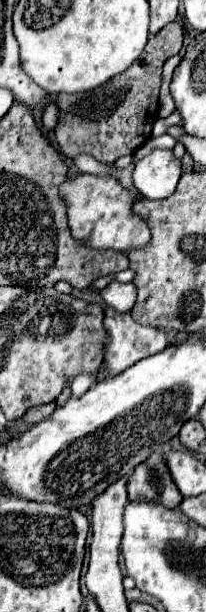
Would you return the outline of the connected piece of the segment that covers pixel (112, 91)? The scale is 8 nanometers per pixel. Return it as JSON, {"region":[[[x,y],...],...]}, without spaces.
{"region":[[[171,22],[149,36],[143,54],[123,74],[89,92],[59,94],[55,102],[61,110],[57,122],[57,142],[61,152],[71,160],[79,154],[89,154],[107,164],[113,164],[119,156],[135,154],[135,150],[145,144],[145,136],[151,136],[151,126],[157,120],[161,68],[167,58],[179,54],[181,46],[183,26]]]}

